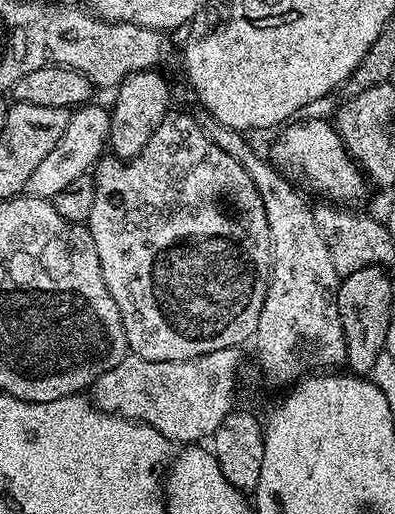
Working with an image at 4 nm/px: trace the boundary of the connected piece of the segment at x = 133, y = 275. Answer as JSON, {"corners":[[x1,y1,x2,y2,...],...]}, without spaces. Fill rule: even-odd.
{"corners":[[171,113,161,121,149,137,148,143,136,156,126,161,116,157,100,158,93,168,93,174,93,213,89,213,85,226,97,245,105,285,113,301,117,301,117,309,123,318,130,354,139,355,149,361,189,361,200,359,202,355,208,355,217,349,238,348,239,343,245,342,246,339,248,342,257,329,257,317,261,317,261,305,267,296,267,280,271,278,271,234,269,221,265,217,265,205,257,193,257,185,253,185,247,170,233,157,229,157,225,149,215,144,205,127,202,127,193,116]]}

